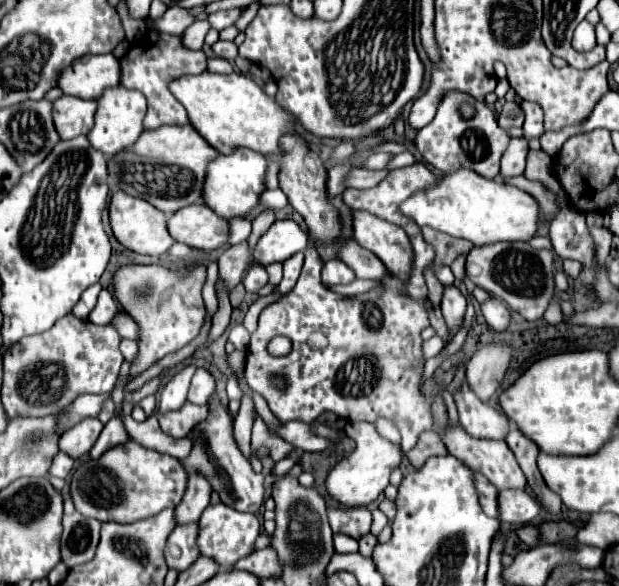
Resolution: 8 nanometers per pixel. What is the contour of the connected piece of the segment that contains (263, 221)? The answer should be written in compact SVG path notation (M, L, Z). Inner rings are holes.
M265 211L265 213L261 213L255 221L253 221L253 233L251 233L251 237L249 237L249 243L251 243L251 249L253 249L253 245L259 241L259 237L271 227L271 223L277 219L277 211Z

